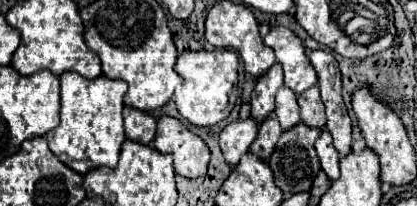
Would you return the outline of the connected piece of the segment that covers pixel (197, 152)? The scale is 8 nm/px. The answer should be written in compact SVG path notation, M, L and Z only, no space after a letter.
M162 116L158 120L154 148L162 154L172 154L174 170L184 178L200 178L208 170L208 146L176 118Z

